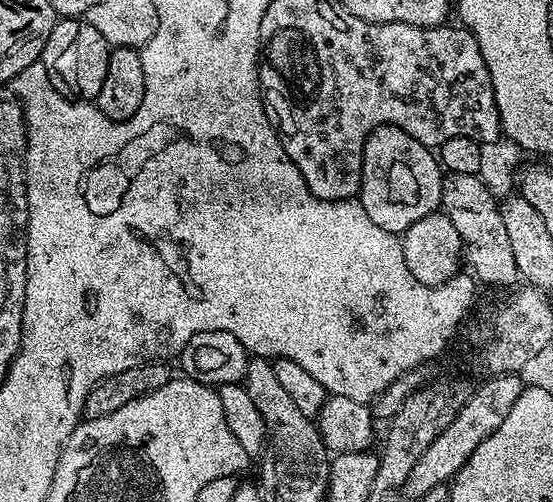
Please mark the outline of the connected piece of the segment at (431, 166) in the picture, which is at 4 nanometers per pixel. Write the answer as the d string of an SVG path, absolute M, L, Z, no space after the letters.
M393 124L378 126L368 135L368 140L364 143L364 161L358 199L366 210L366 214L370 214L372 221L377 226L382 226L382 230L403 234L408 227L414 225L414 222L418 222L420 218L430 215L441 207L440 199L443 189L444 176L433 149L410 138L410 134L406 134L400 128L395 128Z

